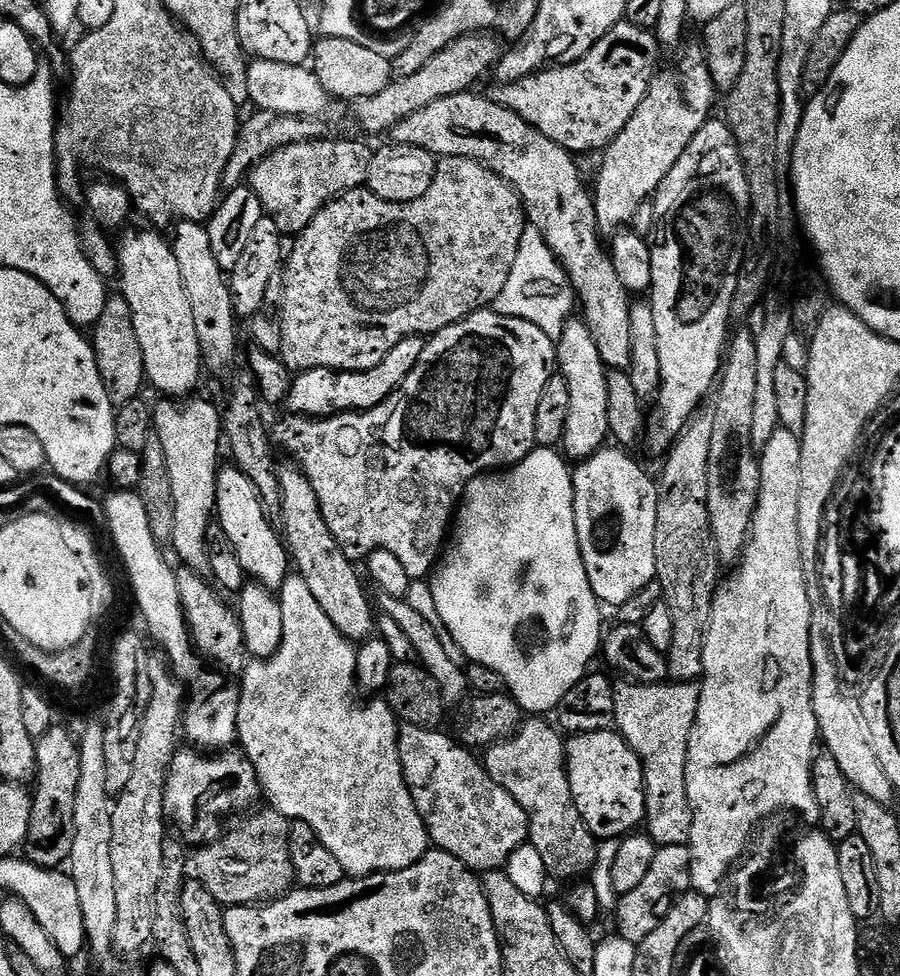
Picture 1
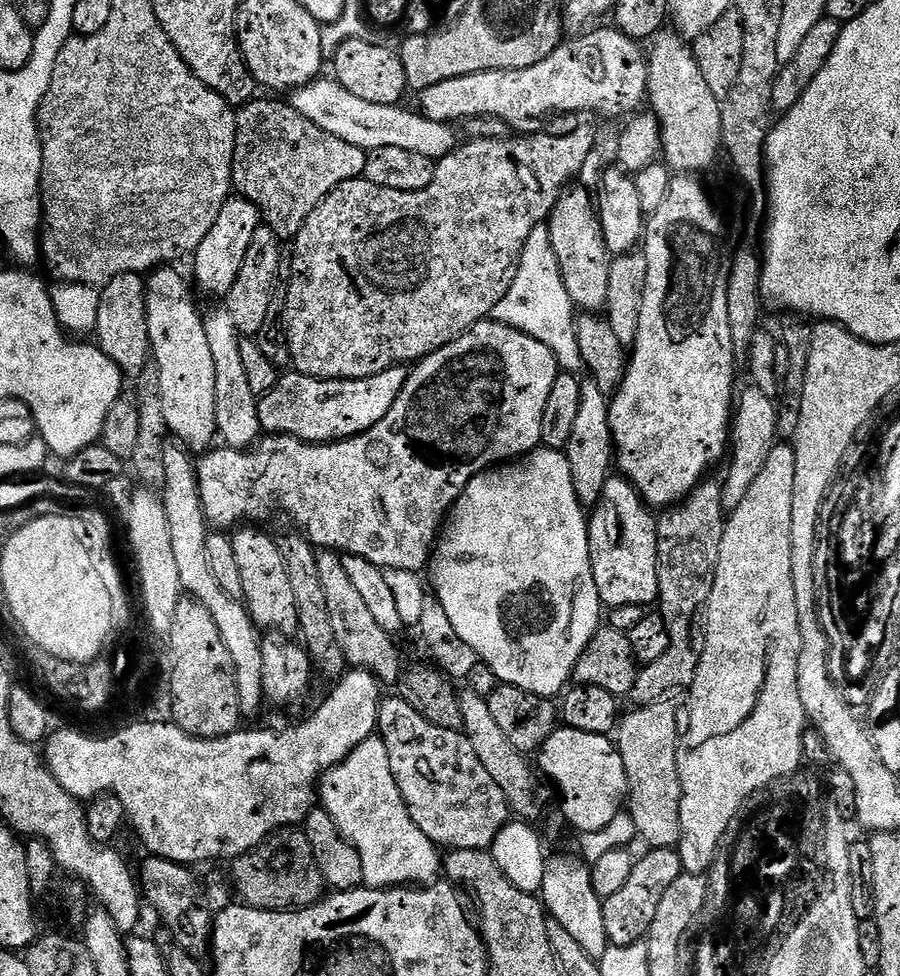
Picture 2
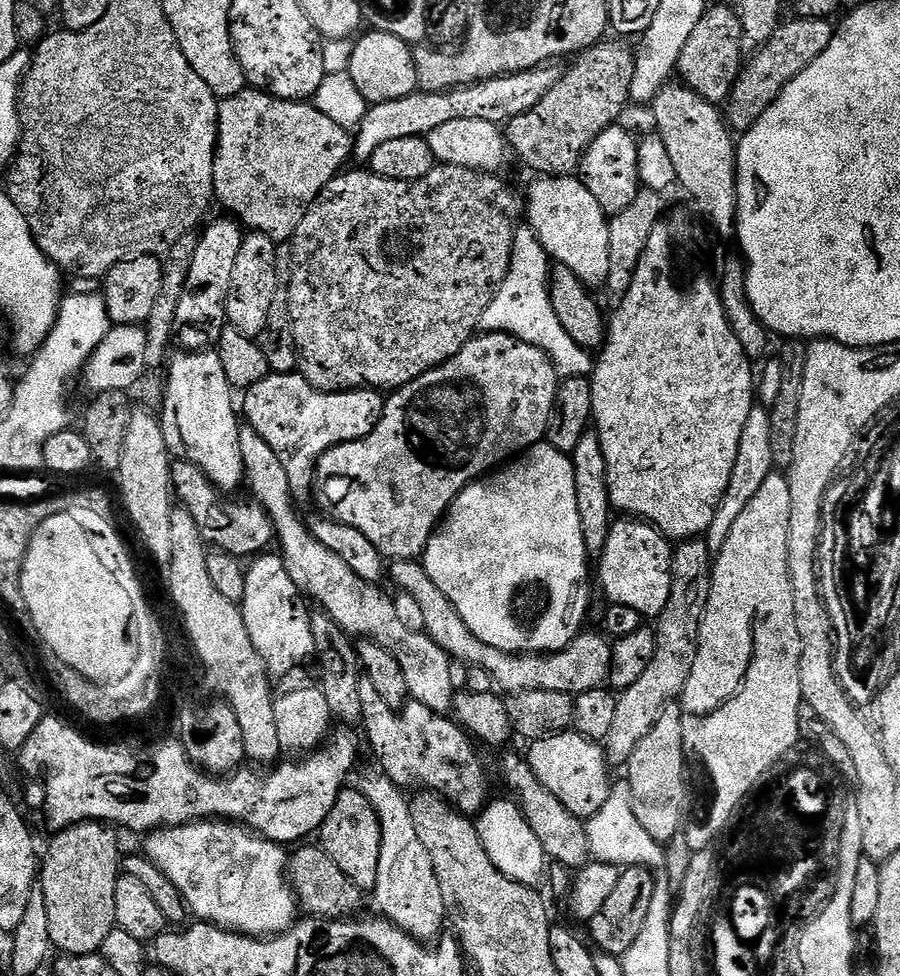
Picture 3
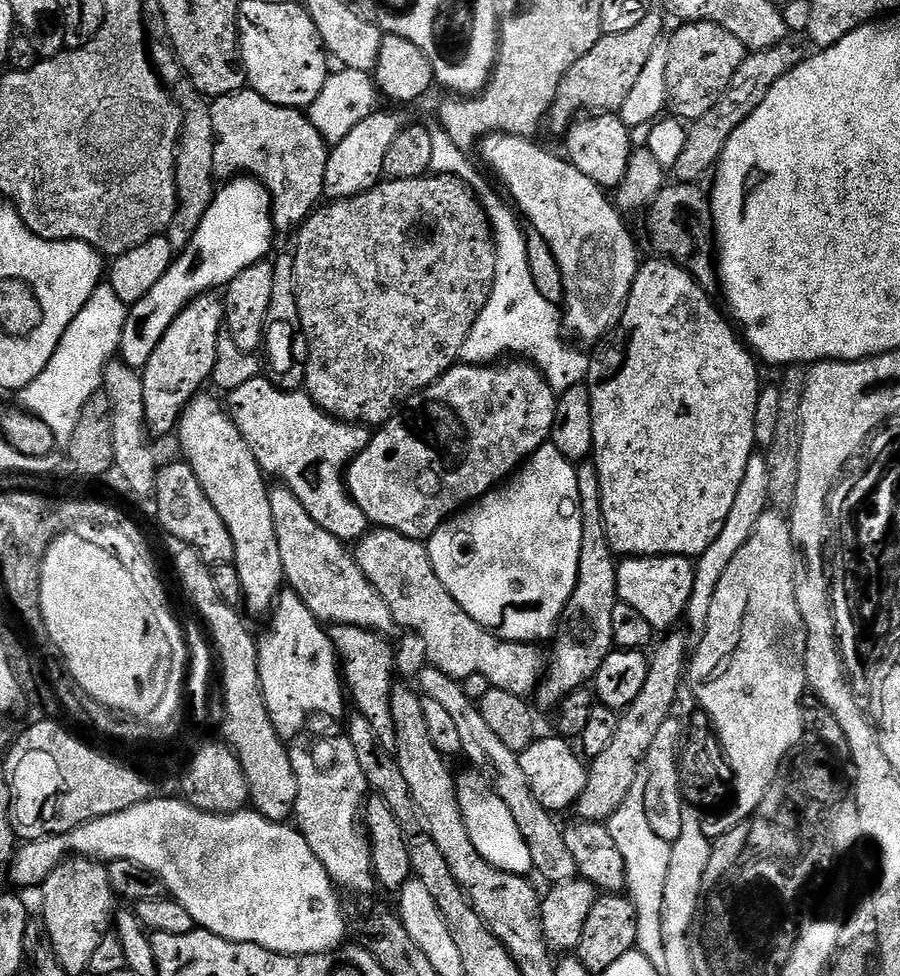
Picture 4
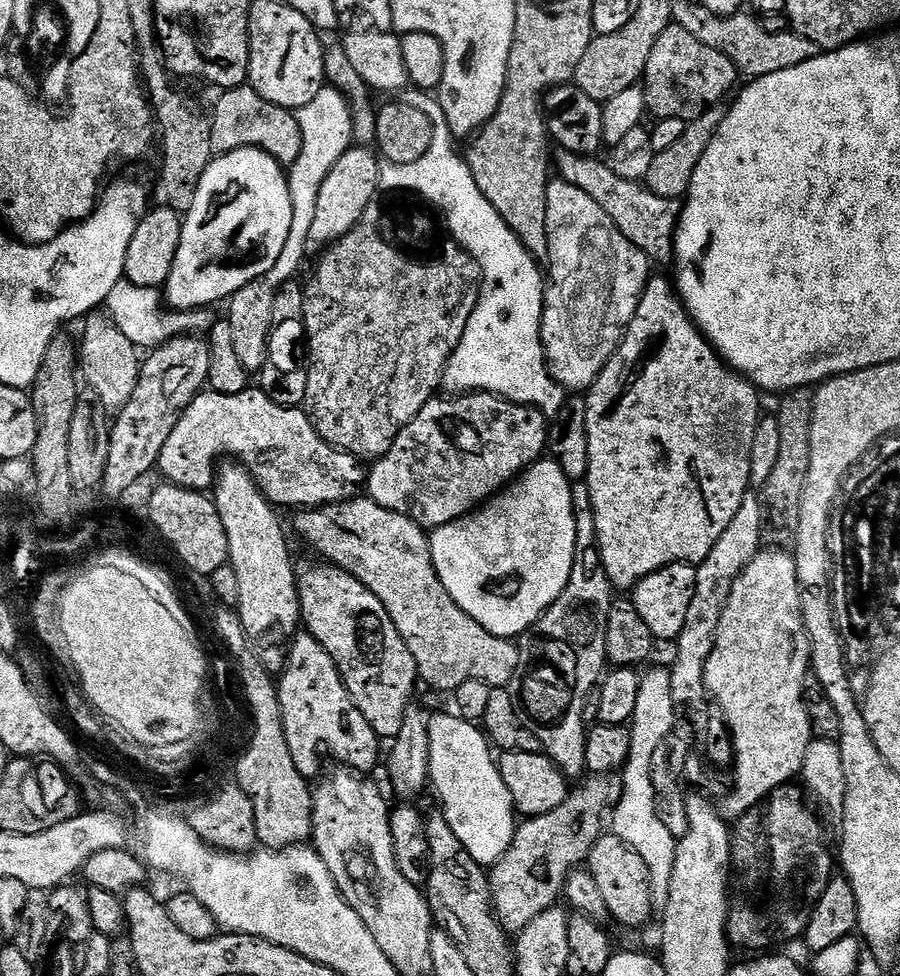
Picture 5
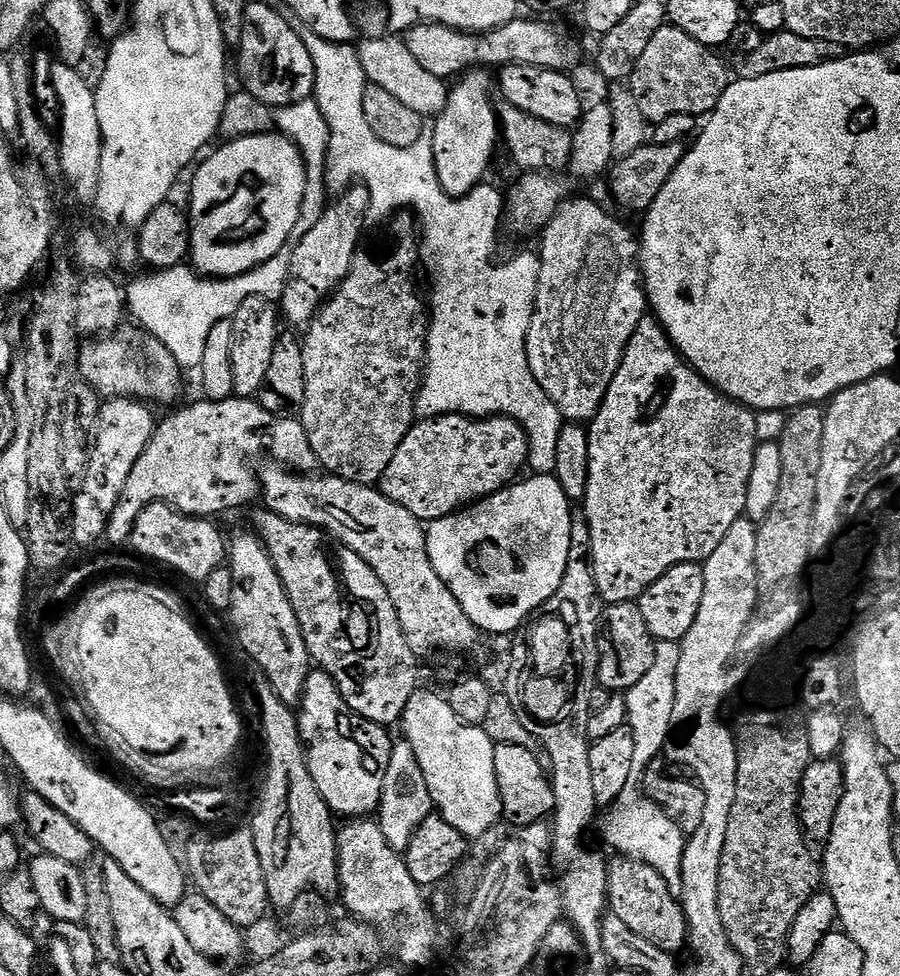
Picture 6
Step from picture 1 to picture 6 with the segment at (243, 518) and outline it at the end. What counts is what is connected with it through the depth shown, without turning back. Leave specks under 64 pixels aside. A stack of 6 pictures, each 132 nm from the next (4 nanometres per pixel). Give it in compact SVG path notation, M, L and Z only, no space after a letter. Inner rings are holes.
M323 670L309 671L304 697L298 705L298 719L308 769L328 809L337 817L348 816L344 818L375 813L380 806L394 743L393 737L388 737L389 729L358 715L344 700L332 675Z

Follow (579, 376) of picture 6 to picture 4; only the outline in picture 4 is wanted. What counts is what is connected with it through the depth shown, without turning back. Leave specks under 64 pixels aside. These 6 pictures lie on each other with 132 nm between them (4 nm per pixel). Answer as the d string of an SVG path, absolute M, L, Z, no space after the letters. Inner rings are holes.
M495 132L493 136L486 136L480 141L478 153L484 159L483 167L508 187L507 195L511 203L525 221L528 219L532 223L531 231L538 233L546 246L550 246L554 258L558 258L558 270L562 270L564 287L563 331L569 337L577 336L581 345L592 344L600 339L603 341L620 323L642 256L636 253L636 244L624 225L625 217L610 199L609 193L590 182L590 178L586 178L586 174L582 174L582 170L575 168L563 155L555 156L554 153L539 148L536 142L535 139L524 136L506 136Z

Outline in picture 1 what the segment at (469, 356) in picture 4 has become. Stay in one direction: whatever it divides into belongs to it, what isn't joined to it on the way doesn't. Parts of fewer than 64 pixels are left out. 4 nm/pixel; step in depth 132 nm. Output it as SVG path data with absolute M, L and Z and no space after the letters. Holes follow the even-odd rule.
M525 227L522 242L518 246L518 258L514 258L514 270L510 270L510 278L506 286L502 286L502 294L498 294L494 308L501 316L534 322L534 326L538 326L538 330L546 333L553 342L559 341L564 333L574 312L572 284L550 246L546 246L546 238L542 238L536 228Z

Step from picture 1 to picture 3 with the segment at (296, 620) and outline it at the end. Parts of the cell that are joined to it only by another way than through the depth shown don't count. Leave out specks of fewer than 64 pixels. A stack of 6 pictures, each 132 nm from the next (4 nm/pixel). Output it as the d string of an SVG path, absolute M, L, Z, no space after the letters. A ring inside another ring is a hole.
M379 770L366 773L358 787L379 814L382 826L382 854L378 860L378 882L374 889L379 915L418 941L435 941L445 931L446 909L442 890L438 887L438 874L434 874L434 862L430 862L430 854L426 854L426 846L422 846L418 830L414 830L409 797Z

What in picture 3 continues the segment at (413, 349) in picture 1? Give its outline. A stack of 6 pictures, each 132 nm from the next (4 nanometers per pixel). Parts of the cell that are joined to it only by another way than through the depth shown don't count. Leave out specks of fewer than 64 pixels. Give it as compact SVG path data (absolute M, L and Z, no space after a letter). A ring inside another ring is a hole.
M299 371L269 374L265 380L247 389L243 396L242 416L247 427L254 429L262 442L278 454L286 466L292 495L300 502L313 495L316 463L340 444L365 440L380 425L386 403L379 391L369 387L354 392L318 392Z

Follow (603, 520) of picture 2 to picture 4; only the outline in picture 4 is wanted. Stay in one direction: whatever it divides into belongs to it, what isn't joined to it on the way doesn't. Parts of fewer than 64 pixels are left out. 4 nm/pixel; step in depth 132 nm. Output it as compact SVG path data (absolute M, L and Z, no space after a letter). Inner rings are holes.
M633 556L624 558L616 565L615 595L619 603L638 610L646 622L657 633L664 634L675 629L676 624L685 619L690 602L690 594L694 594L693 561L687 556Z

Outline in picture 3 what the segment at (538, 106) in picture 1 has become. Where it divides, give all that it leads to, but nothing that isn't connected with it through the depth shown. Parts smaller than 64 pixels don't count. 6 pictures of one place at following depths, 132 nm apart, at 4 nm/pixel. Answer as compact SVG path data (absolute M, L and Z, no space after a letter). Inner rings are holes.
M541 66L530 72L509 74L446 92L417 90L412 95L394 102L373 104L354 136L355 159L371 161L380 147L394 142L395 139L404 139L407 136L426 138L440 126L446 126L446 122L454 122L462 118L478 118L478 122L507 125L515 116L526 114L534 106L538 106L538 102L542 102L544 95L556 85L557 73L552 73L550 69L551 67Z

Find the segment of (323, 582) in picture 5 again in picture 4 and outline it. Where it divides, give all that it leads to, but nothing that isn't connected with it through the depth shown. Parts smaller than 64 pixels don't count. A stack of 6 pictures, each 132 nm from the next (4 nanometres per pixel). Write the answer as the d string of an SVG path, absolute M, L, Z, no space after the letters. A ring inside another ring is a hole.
M338 624L331 629L332 645L336 647L338 663L342 669L342 680L350 693L350 700L356 703L355 711L374 726L378 742L389 750L396 747L394 718L390 714L390 694L394 683L394 648L387 644L379 632L367 632L349 624Z

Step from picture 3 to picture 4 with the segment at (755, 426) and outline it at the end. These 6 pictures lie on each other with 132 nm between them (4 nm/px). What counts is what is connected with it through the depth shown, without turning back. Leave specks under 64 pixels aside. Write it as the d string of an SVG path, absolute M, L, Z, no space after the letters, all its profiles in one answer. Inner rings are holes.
M754 454L750 462L746 462L746 474L742 474L742 486L738 486L738 494L734 498L734 507L726 518L726 526L722 526L722 534L710 542L710 546L695 561L694 594L690 594L686 624L693 628L696 634L706 630L706 622L710 618L710 602L714 602L714 590L718 590L718 582L722 582L722 574L726 574L726 566L734 562L738 550L750 542L750 534L758 526L758 518L769 511L768 491L770 490L770 470L768 461L763 455Z

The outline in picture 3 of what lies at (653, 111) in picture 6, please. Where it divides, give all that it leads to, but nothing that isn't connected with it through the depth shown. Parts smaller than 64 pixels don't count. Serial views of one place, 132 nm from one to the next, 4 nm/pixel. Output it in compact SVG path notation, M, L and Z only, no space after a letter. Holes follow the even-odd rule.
M709 7L702 22L694 26L694 34L690 34L690 39L687 40L680 55L678 76L684 87L694 90L703 100L708 100L711 104L723 105L731 96L736 79L740 77L742 67L740 48L742 49L743 38L744 31L740 19L731 7Z

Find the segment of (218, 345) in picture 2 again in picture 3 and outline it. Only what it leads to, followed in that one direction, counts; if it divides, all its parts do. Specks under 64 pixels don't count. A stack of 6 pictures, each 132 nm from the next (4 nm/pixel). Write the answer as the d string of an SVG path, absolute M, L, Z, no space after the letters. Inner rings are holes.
M247 426L241 427L240 445L242 446L246 488L252 491L251 499L263 506L264 513L270 518L275 543L277 545L280 543L278 555L283 560L290 578L294 578L294 582L299 586L301 592L309 601L317 600L320 603L317 604L319 611L325 612L349 636L373 640L378 646L390 650L390 654L394 654L394 658L398 658L398 666L402 666L402 675L406 678L406 690L415 703L429 708L434 714L451 713L452 699L456 697L458 691L456 680L452 677L452 667L454 667L452 657L442 651L428 637L427 632L406 630L406 626L402 626L402 622L398 618L398 613L394 611L393 597L387 596L382 590L383 587L358 578L358 574L354 574L354 570L350 570L350 566L346 566L346 562L342 562L342 558L338 558L338 554L334 554L334 550L326 550L326 546L322 546L322 542L318 542L318 538L314 538L311 527L306 523L306 520L304 524L299 510L296 509L298 504L290 490L290 478L286 478L286 466L280 461L278 454L274 454L274 450L270 450L270 446L266 446L266 442L262 442L262 438L254 429Z

